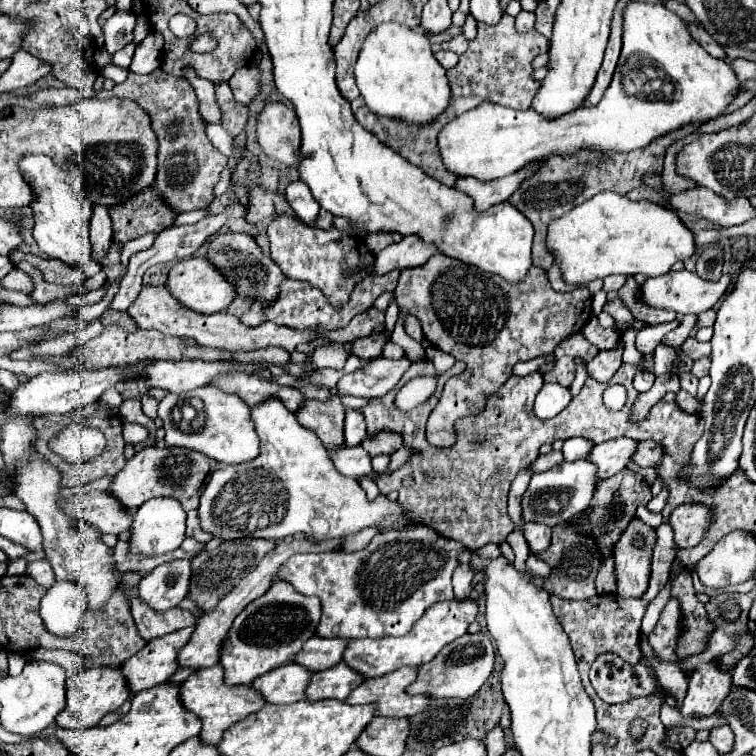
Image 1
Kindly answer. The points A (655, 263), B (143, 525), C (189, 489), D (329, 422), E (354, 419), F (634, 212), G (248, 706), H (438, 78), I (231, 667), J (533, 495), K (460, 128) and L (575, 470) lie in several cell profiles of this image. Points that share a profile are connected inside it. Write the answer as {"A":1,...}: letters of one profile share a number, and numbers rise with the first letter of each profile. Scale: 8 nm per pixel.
{"A":1,"B":2,"C":3,"D":4,"E":5,"F":1,"G":6,"H":7,"I":8,"J":9,"K":10,"L":9}

